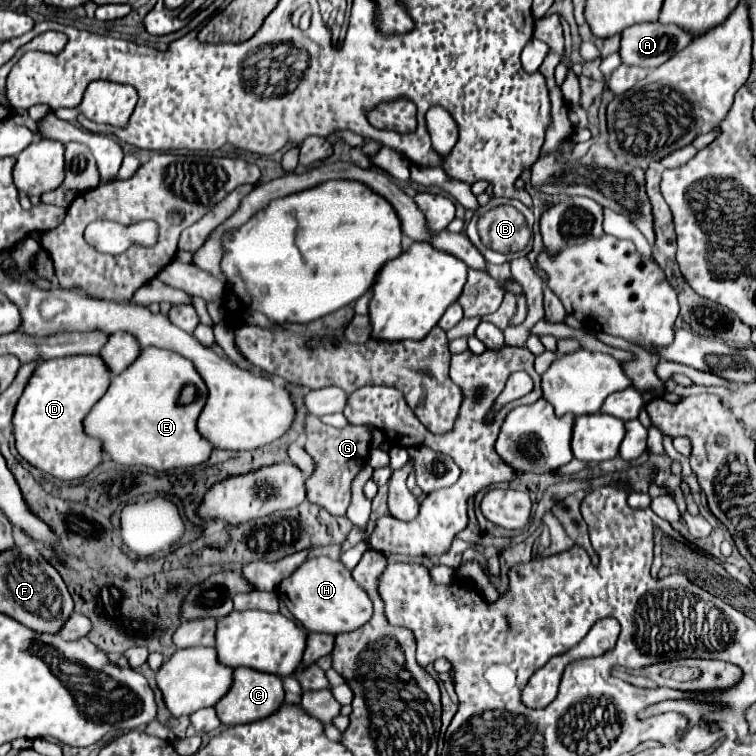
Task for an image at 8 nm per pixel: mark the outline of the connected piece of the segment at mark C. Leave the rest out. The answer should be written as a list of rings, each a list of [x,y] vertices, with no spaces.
[[[236,668],[234,686],[230,688],[230,694],[226,694],[226,698],[222,698],[222,702],[218,702],[218,706],[214,706],[214,710],[222,724],[234,726],[234,724],[248,724],[248,722],[266,718],[274,710],[278,710],[282,702],[284,702],[284,688],[282,688],[282,680],[278,676],[258,672],[252,668]]]

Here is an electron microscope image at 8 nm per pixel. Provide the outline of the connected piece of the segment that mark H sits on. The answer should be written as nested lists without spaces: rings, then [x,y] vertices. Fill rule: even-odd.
[[[316,556],[302,562],[302,566],[298,566],[298,570],[278,586],[278,596],[308,632],[326,632],[336,636],[356,630],[372,616],[368,594],[352,580],[350,570],[340,560],[330,560],[328,556]]]

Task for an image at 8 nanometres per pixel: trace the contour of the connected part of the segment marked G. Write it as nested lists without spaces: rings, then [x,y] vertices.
[[[306,414],[306,452],[314,460],[314,472],[306,478],[306,492],[308,502],[322,506],[326,512],[334,516],[346,516],[352,498],[352,480],[360,474],[364,464],[368,462],[370,442],[372,442],[372,428],[368,426],[346,426],[346,428],[332,428],[320,422],[314,414]]]

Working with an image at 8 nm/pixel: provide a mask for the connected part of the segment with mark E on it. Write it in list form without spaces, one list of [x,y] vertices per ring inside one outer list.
[[[148,346],[122,374],[110,378],[106,394],[84,418],[84,432],[98,438],[102,450],[122,466],[146,466],[160,472],[196,466],[206,462],[212,452],[212,444],[196,430],[206,396],[206,384],[190,360],[176,352]]]

